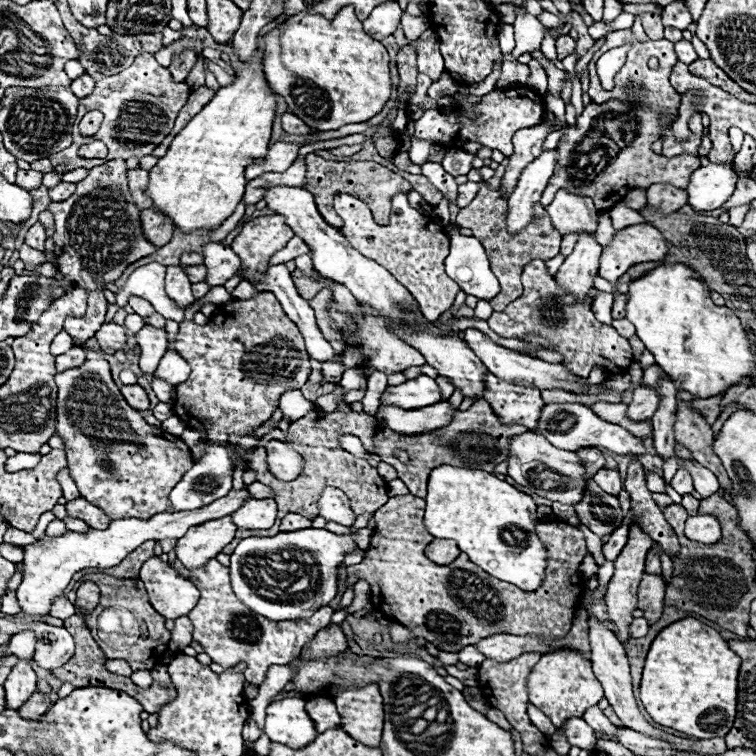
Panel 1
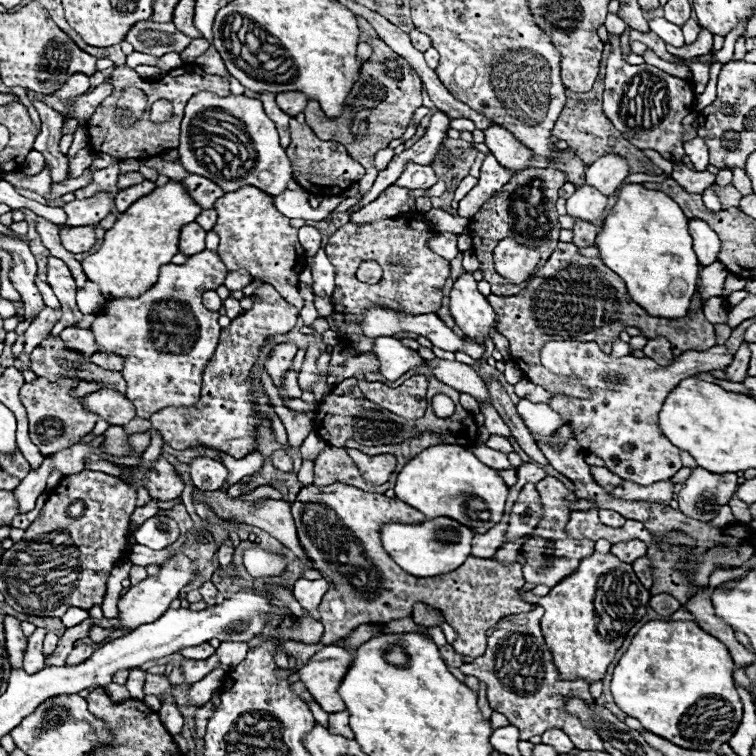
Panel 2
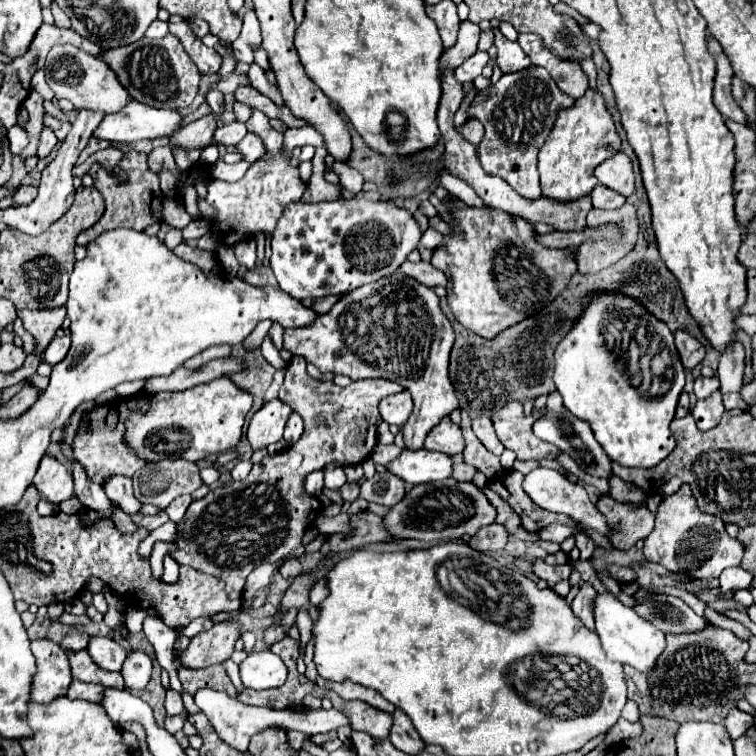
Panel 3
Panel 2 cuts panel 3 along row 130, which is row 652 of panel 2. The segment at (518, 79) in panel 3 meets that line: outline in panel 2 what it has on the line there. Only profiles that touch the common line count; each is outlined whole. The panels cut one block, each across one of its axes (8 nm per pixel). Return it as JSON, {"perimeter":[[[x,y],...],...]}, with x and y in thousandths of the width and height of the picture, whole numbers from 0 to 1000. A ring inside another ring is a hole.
{"perimeter":[[[709,802],[701,810],[664,817],[653,831],[646,833],[646,854],[640,868],[630,870],[622,878],[611,878],[608,886],[616,894],[630,894],[643,905],[643,918],[651,939],[667,944],[672,955],[688,966],[688,979],[714,974],[725,963],[743,963],[765,992],[796,992],[791,968],[770,963],[765,947],[754,947],[754,942],[749,942],[749,921],[765,921],[775,926],[775,931],[783,931],[783,921],[772,899],[738,899],[738,886],[714,833],[717,810],[720,804]]]}

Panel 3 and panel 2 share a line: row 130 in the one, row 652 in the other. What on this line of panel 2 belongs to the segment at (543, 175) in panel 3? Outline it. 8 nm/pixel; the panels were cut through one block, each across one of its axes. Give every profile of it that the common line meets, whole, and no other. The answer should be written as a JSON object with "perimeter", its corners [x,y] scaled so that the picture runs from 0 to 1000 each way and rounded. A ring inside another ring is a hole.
{"perimeter":[[[786,730],[780,738],[772,738],[767,743],[767,751],[746,765],[741,772],[730,778],[725,788],[705,787],[702,783],[692,783],[690,792],[696,796],[714,799],[720,804],[717,815],[717,839],[722,847],[722,854],[728,857],[733,868],[733,878],[741,889],[741,899],[778,899],[778,905],[791,902],[799,897],[807,876],[812,873],[812,865],[820,860],[831,833],[852,815],[860,783],[847,772],[844,762],[839,759],[836,749],[817,741],[810,733],[791,733]]]}

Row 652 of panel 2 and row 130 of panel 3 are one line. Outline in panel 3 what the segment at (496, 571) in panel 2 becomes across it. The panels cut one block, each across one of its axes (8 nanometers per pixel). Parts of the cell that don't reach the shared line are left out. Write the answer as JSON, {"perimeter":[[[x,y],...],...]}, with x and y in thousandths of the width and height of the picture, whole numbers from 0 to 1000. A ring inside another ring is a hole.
{"perimeter":[[[619,159],[611,169],[606,169],[614,180],[616,180],[616,185],[622,185],[624,190],[632,190],[635,185],[638,185],[638,164],[632,164],[630,159]]]}

